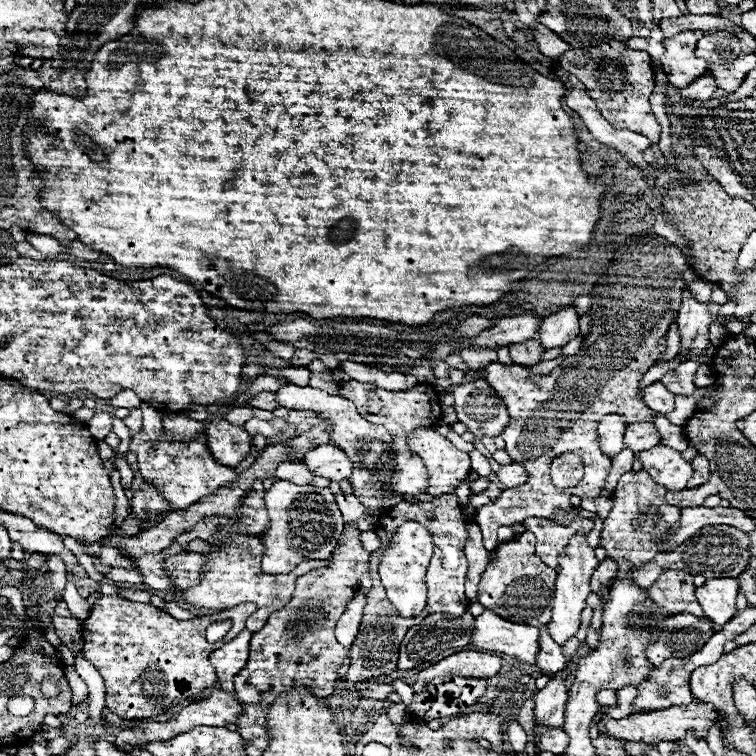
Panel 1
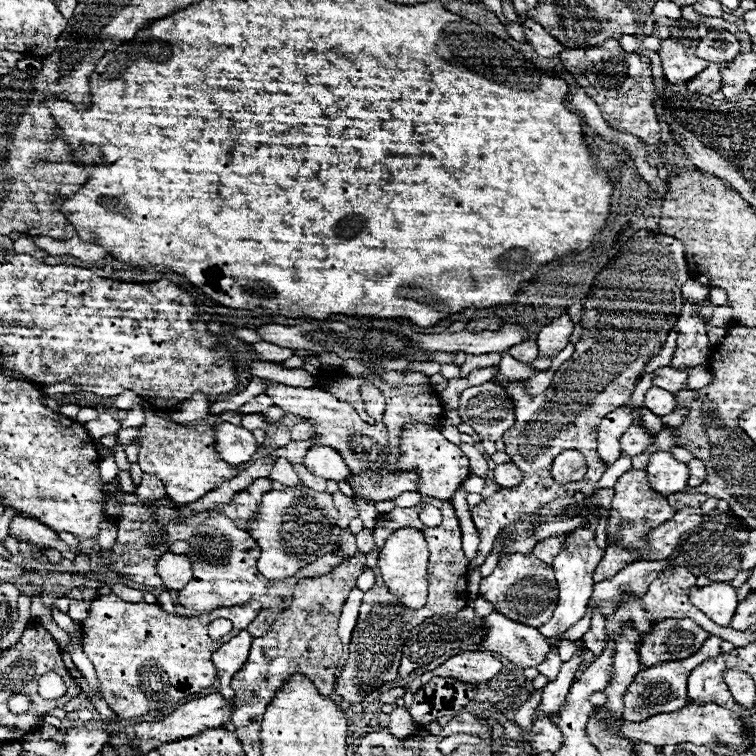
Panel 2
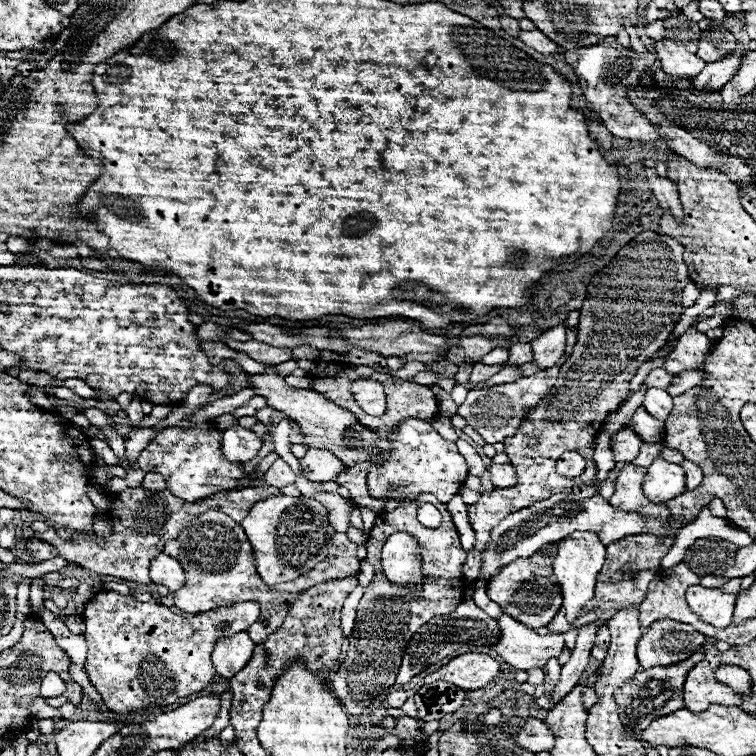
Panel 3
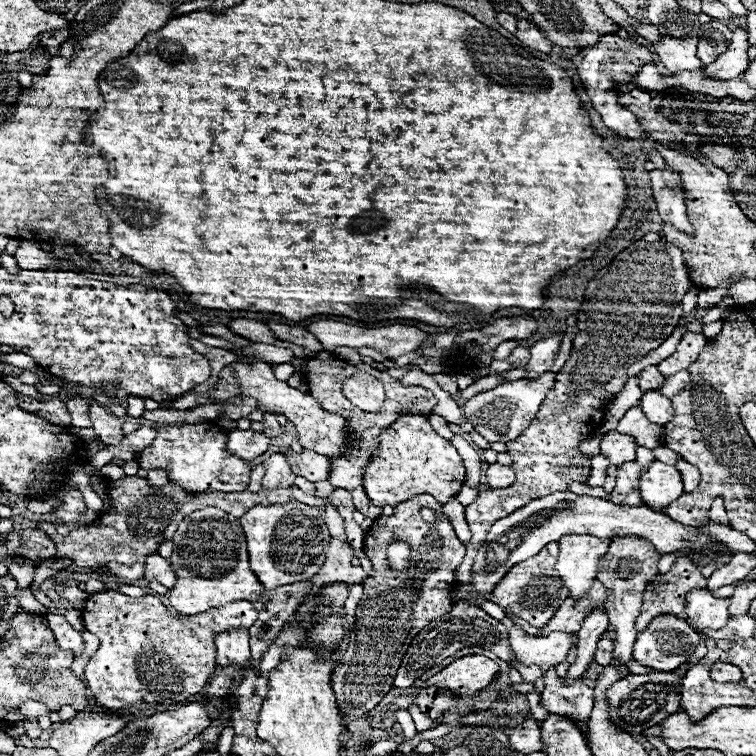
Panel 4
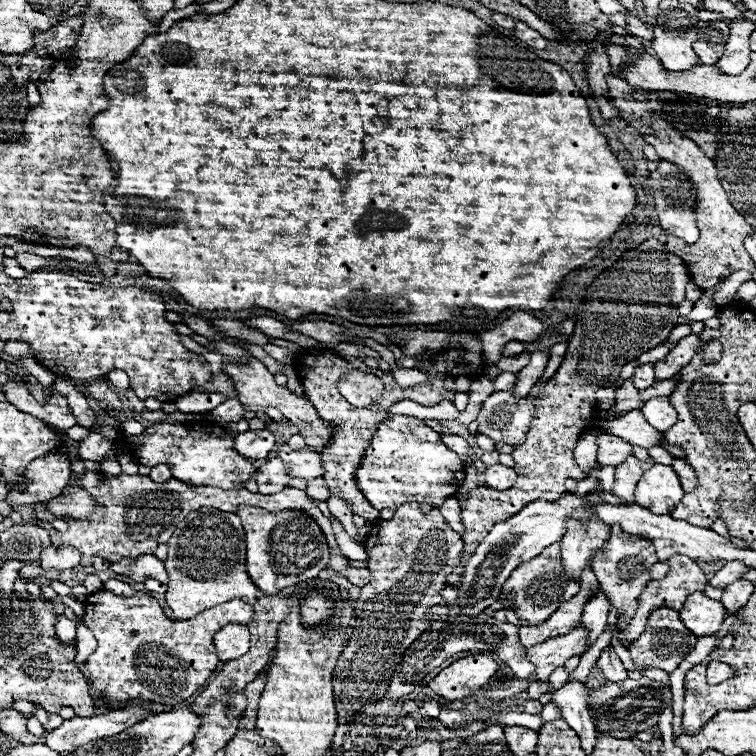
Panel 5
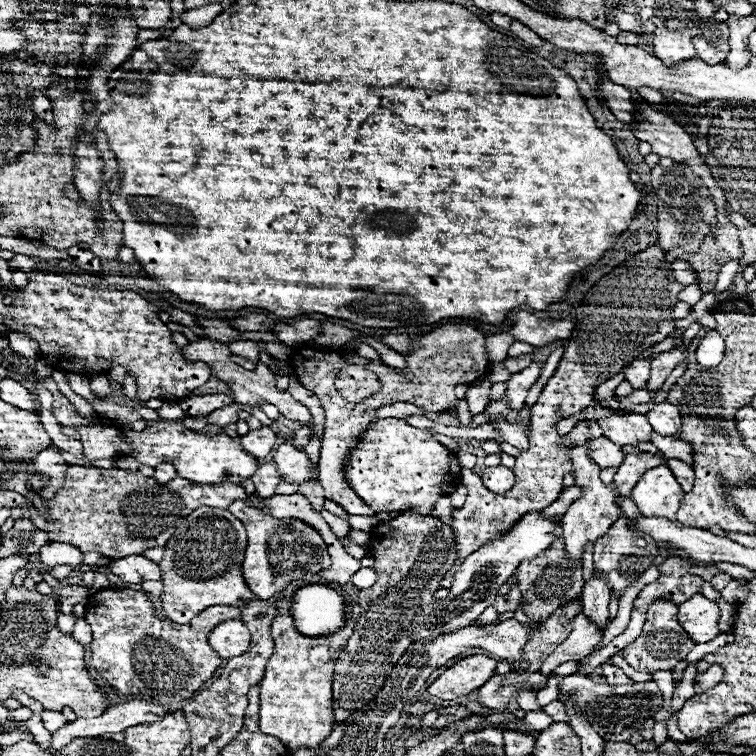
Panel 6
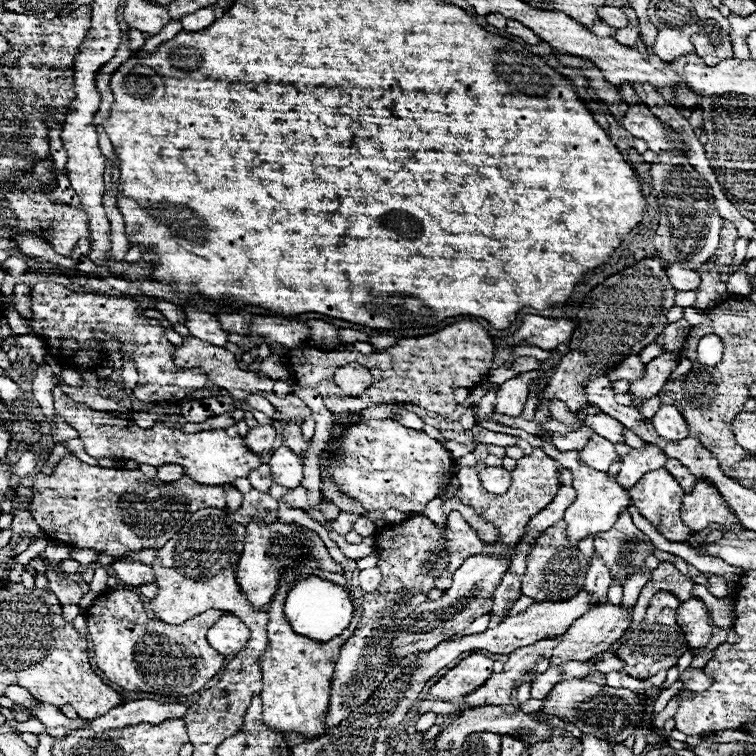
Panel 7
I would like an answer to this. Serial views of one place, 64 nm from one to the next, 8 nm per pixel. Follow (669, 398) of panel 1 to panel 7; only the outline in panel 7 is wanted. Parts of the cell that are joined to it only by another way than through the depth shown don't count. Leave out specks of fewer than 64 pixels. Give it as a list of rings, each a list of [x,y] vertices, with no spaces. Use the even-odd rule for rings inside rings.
[[[662,404],[650,420],[656,432],[666,440],[682,440],[688,436],[688,424],[676,406]]]

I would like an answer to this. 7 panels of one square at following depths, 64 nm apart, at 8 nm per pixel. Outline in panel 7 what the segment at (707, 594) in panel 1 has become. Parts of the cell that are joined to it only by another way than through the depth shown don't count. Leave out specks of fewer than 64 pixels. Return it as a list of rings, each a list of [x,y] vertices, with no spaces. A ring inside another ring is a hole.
[[[690,598],[680,604],[676,622],[686,634],[690,648],[702,648],[712,638],[712,612],[706,608],[706,604],[700,598]]]

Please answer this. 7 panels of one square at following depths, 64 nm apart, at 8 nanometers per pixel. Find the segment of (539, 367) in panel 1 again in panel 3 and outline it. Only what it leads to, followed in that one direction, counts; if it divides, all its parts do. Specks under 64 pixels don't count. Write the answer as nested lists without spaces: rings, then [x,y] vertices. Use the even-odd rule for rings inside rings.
[[[508,362],[502,364],[502,370],[498,374],[494,374],[490,380],[476,384],[476,388],[488,388],[488,386],[498,386],[498,384],[508,384],[508,382],[516,382],[518,378],[522,378],[520,374],[520,366],[512,366]]]

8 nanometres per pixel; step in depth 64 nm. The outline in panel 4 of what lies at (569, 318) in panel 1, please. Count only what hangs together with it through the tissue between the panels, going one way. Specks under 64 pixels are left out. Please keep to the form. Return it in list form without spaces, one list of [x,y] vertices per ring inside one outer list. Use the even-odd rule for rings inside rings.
[[[554,332],[530,348],[532,358],[528,362],[528,372],[530,372],[528,376],[540,376],[540,372],[546,372],[552,368],[560,342],[562,342],[562,336],[564,336],[562,332]]]

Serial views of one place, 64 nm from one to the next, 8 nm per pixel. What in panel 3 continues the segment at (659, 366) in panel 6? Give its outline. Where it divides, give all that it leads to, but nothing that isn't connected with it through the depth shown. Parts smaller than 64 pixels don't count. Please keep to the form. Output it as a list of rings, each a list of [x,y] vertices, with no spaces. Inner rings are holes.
[[[688,326],[686,332],[678,338],[676,348],[668,356],[664,370],[672,374],[680,374],[684,370],[696,370],[704,362],[710,346],[712,344],[704,332],[696,330],[694,326]]]

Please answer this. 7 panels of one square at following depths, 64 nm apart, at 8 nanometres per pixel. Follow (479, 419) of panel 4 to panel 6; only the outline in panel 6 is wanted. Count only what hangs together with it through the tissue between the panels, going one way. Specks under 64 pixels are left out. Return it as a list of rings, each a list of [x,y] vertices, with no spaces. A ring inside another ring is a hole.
[[[500,396],[492,402],[488,402],[484,416],[490,418],[490,426],[496,430],[496,434],[524,450],[528,446],[528,422],[530,422],[530,408],[524,406],[522,410],[512,410],[506,396]]]

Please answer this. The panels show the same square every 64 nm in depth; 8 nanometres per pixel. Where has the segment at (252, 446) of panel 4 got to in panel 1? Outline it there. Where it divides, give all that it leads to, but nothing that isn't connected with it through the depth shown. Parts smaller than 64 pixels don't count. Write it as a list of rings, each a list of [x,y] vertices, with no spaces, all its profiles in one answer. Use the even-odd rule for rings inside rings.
[[[224,418],[208,422],[206,446],[216,458],[216,462],[226,464],[230,468],[238,466],[244,460],[244,456],[250,452],[250,444],[252,438],[248,436],[248,432],[244,432],[244,428],[232,426]]]

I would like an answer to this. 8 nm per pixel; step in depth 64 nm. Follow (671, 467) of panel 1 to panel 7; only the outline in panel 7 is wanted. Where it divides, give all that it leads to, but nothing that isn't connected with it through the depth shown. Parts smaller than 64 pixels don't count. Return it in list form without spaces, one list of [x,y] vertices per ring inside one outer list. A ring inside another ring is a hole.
[[[658,468],[658,470],[652,470],[652,472],[646,472],[638,484],[634,484],[630,490],[628,490],[630,498],[632,498],[632,504],[640,510],[640,514],[652,522],[654,526],[658,526],[660,534],[666,536],[668,540],[672,542],[684,542],[690,528],[686,528],[680,520],[680,506],[682,506],[682,496],[684,496],[684,490],[680,488],[680,484],[674,480],[674,476],[666,470],[666,468]]]

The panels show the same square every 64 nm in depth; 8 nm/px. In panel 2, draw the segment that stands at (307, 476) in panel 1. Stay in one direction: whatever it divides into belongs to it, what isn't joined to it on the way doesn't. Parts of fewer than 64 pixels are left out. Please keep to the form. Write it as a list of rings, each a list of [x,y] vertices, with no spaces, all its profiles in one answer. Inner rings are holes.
[[[278,458],[270,476],[268,476],[272,482],[280,482],[284,486],[300,486],[300,478],[296,474],[296,470],[292,468],[292,464],[286,460],[286,458]]]

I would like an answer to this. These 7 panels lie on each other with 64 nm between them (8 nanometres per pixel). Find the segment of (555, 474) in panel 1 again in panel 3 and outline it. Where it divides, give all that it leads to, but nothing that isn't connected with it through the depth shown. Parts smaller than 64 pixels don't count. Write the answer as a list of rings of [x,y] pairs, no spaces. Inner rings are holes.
[[[564,452],[556,462],[556,472],[566,478],[576,478],[586,470],[586,460],[578,452]]]

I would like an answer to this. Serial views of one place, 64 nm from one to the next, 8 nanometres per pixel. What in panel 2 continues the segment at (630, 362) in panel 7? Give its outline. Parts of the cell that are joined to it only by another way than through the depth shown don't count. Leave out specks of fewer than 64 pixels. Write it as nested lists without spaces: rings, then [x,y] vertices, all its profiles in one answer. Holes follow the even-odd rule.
[[[664,366],[664,368],[658,368],[656,370],[656,378],[654,378],[654,384],[668,390],[668,392],[678,392],[678,390],[688,390],[686,388],[686,382],[688,382],[688,374],[690,374],[690,368],[684,368],[684,370],[676,370],[676,368],[670,368],[670,366]]]

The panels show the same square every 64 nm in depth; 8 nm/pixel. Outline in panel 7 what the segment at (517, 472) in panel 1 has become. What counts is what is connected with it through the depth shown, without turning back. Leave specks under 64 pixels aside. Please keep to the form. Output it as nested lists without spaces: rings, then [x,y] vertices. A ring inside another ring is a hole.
[[[486,466],[484,470],[480,470],[478,476],[482,480],[482,486],[492,494],[504,494],[512,484],[510,472],[502,466]]]

